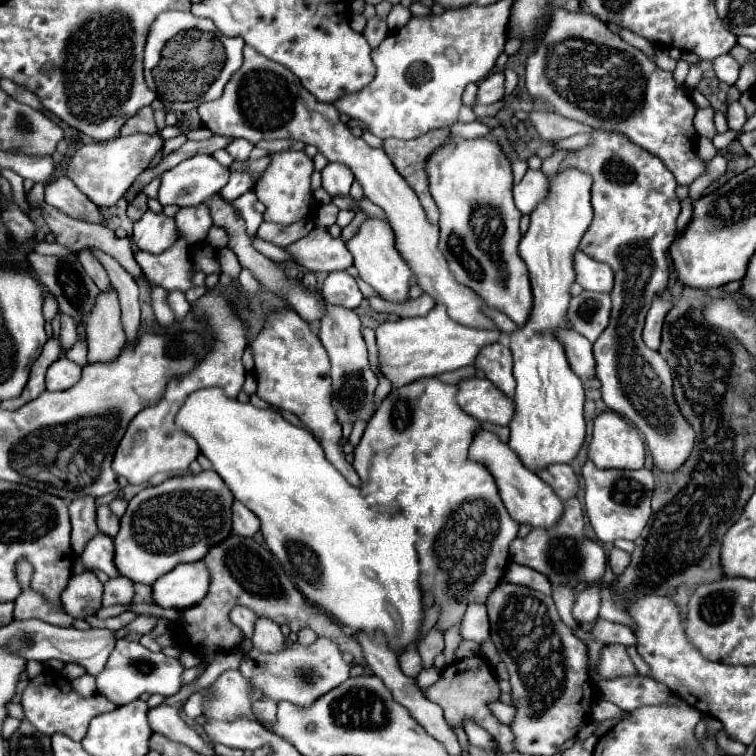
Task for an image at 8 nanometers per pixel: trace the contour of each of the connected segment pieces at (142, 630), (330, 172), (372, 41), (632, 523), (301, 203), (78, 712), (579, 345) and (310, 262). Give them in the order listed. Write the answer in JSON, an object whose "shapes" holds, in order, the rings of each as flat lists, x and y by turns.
{"shapes":[[[138,616,134,622,130,622,130,624,126,624,124,628,128,628,130,632,136,632,136,634,146,634,146,632,150,632,152,628,154,628,154,624,156,624,156,620,154,618,150,618,150,616]],[[328,164,322,170,322,188,330,196,348,196,352,182,354,182,354,176,346,166]],[[374,14,368,22,366,22,366,28,364,28,364,38,368,40,368,44,372,48,376,48,386,36,388,36,388,24,386,24,386,18,380,18,378,14]],[[586,460,582,466,582,476,586,482,586,514,590,518,590,524,598,536,600,542,614,542,618,538,624,540,636,540,646,526,650,518,650,498,654,490,654,476,652,470,616,470,606,468,600,470,594,466,592,460]],[[284,150,270,154,270,164,262,172,262,178,256,182,254,192,258,200,266,206,264,220,278,222,278,224,292,224,300,218,308,218,312,210,312,196,310,196,310,174,314,170,312,160,304,152]],[[46,670,42,672,40,676,32,678,28,688,24,690,22,694,22,706,24,706,24,714,26,718,42,732,42,734,66,734,68,738,72,740,82,740,86,736,86,730,88,730,88,722,98,716,98,714,104,714,104,712,112,712,116,710,118,706,108,702,102,694,92,694,88,698,80,696,72,684,60,674,60,672,52,672,52,670]],[[562,328,556,332,558,340,564,344,570,368,580,376,580,378,588,378,594,376,594,358,592,358,592,344,576,334,576,330,572,328]],[[314,226,308,236,284,250,310,272,334,272,352,266,352,254,348,252,344,240,340,236,332,238,322,226]]]}

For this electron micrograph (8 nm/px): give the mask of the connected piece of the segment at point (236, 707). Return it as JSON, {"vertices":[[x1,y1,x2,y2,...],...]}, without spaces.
{"vertices":[[226,670,226,672,222,672,222,674,218,676,218,680,212,684,212,688,214,688,214,692,216,692,216,698,204,704,204,716,206,716,206,718,238,718,238,716,246,716,246,718,256,720,256,718,252,716,252,702,254,702,256,698,260,698,260,692,252,690,250,684,248,684,248,680,244,680,244,676,242,676,238,670]]}

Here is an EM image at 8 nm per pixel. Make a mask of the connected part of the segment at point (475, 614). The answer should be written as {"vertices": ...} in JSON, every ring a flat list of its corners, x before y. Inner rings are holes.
{"vertices":[[474,602,468,604,464,618,462,618,460,634,462,634,462,638,474,640,478,644,482,644,490,638,490,624,488,624,488,614,486,614,484,604,474,604]]}

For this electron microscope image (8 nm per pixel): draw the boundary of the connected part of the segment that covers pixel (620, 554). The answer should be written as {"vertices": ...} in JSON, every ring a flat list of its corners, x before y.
{"vertices":[[612,548,610,556,608,556,608,564,610,564,610,568,612,568,614,576,622,574,628,562,630,562,630,554,628,554,628,552,624,552,624,550,618,550,618,548]]}

